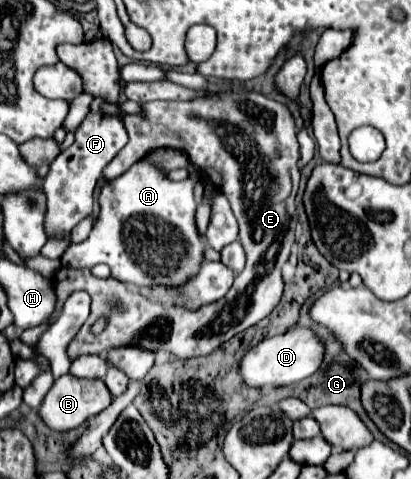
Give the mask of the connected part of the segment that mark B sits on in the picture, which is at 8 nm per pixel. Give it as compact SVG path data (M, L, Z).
M67 373L67 375L59 377L53 383L53 387L49 389L49 393L45 395L45 401L39 407L39 415L51 429L67 431L67 429L79 427L91 415L95 417L97 413L107 409L111 405L111 401L113 401L113 397L107 391L107 385L101 383L101 379L89 379L89 381L87 379L75 379L75 375Z

